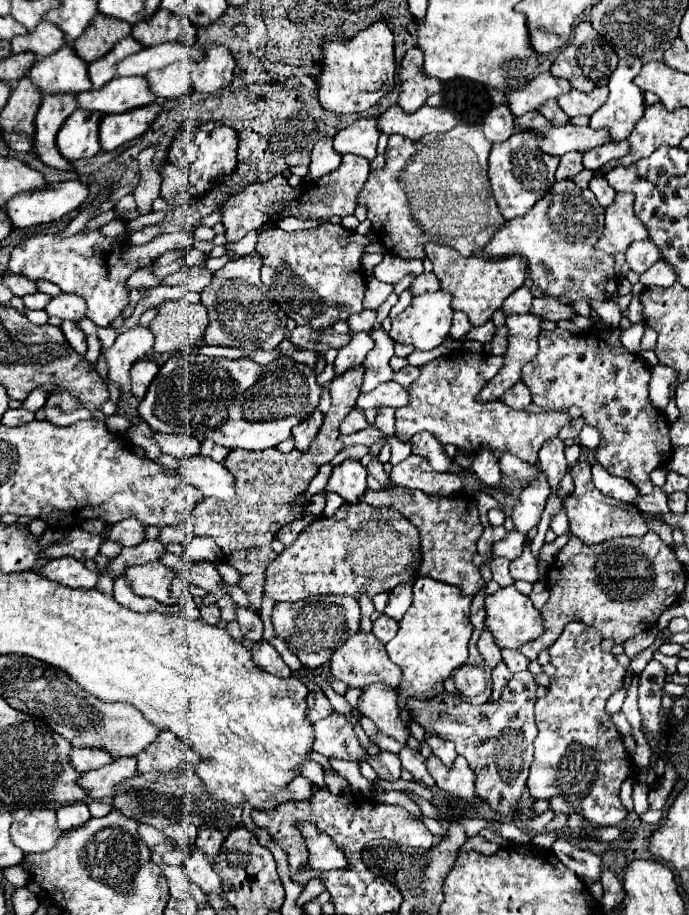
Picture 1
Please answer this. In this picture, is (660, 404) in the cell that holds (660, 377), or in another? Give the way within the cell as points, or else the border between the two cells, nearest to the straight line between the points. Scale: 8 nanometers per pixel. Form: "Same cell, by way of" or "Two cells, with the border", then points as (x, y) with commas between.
Same cell, by way of (659, 391)

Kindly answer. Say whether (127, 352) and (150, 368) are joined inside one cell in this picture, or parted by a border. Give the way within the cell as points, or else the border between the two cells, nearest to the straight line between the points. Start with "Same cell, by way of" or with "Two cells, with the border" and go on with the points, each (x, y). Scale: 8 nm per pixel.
Two cells, with the border (132, 394), (130, 387), (131, 380), (129, 379), (130, 370), (137, 361), (145, 359)

